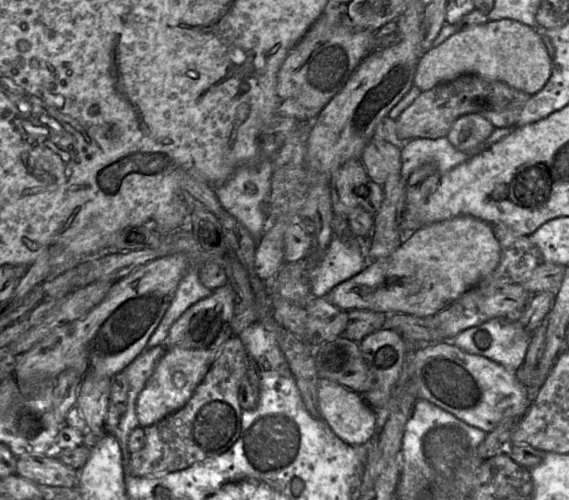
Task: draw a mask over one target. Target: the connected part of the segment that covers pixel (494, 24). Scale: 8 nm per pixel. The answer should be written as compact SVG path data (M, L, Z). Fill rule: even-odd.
M501 19L488 21L471 29L457 32L439 46L432 47L423 53L417 65L414 86L421 91L428 91L461 75L476 74L489 80L503 82L528 95L534 95L543 89L551 73L552 59L537 30L515 20Z

